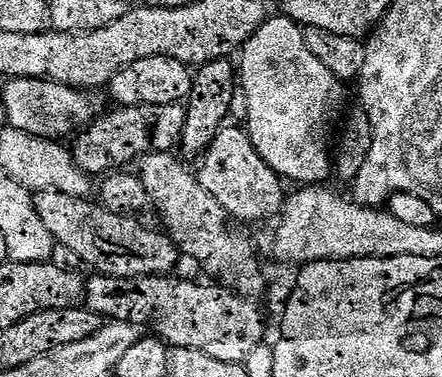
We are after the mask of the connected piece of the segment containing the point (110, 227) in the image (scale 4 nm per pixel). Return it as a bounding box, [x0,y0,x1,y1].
[34,190,180,278]

